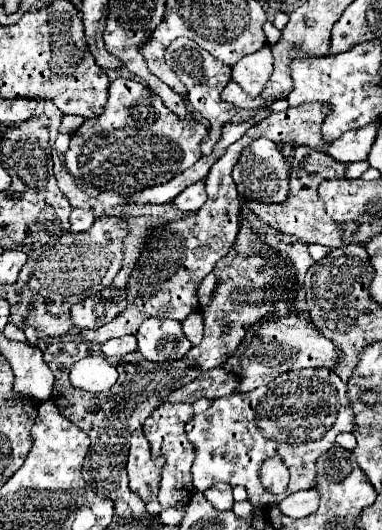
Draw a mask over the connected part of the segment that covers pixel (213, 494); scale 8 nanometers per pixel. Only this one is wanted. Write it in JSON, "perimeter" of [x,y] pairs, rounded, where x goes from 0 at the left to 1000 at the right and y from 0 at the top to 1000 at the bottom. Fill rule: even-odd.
{"perimeter":[[[565,911],[555,919],[545,919],[534,926],[534,938],[576,964],[597,964],[607,960],[613,953],[613,942],[607,942],[607,919],[597,911]]]}

